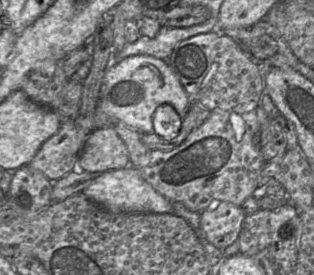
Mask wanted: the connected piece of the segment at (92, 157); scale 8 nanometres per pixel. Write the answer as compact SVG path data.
M114 126L94 129L80 152L77 168L90 173L104 173L128 167L128 149Z

